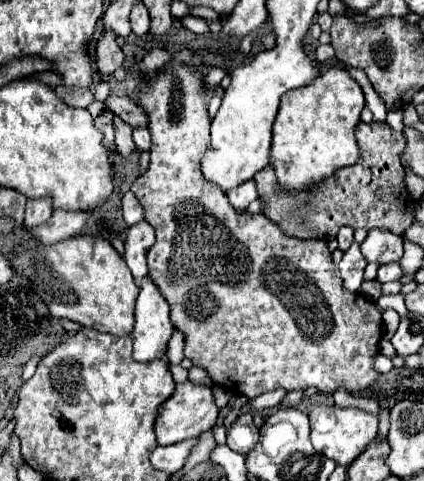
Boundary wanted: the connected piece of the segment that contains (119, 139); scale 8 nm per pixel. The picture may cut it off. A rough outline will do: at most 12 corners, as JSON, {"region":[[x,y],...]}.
{"region":[[114,116],[116,146],[124,156],[134,152],[132,126]]}

